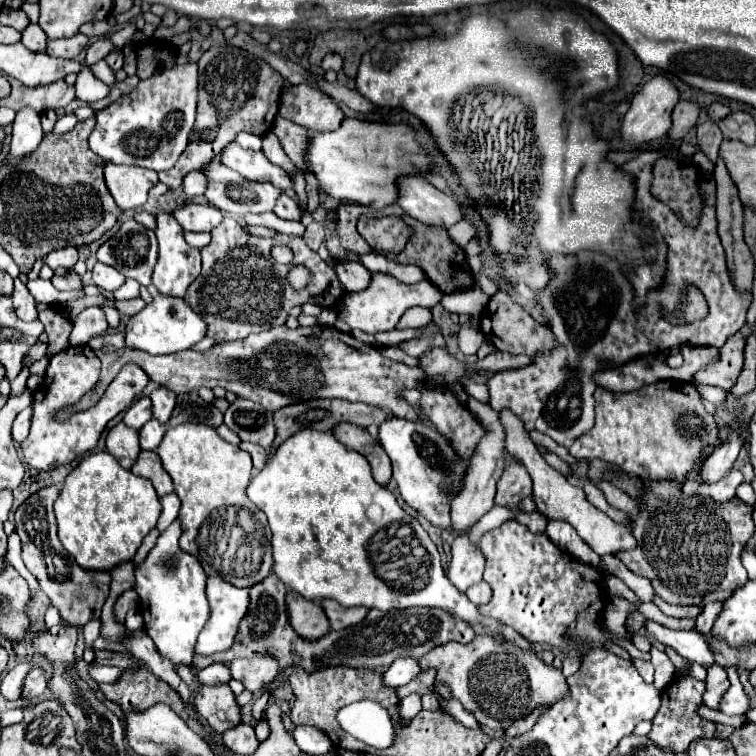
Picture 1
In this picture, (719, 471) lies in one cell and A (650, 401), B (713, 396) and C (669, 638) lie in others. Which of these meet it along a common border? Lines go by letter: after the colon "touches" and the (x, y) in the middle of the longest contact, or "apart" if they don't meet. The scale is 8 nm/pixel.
A: touches (718, 448)
B: apart
C: apart

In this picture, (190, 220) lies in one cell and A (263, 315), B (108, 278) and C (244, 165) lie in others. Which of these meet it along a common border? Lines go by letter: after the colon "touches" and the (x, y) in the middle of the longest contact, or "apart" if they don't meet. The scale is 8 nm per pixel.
A: touches (218, 224)
B: apart
C: apart

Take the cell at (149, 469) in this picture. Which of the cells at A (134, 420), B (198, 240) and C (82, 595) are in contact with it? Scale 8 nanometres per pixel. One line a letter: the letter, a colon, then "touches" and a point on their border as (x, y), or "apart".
A: apart
B: apart
C: apart

